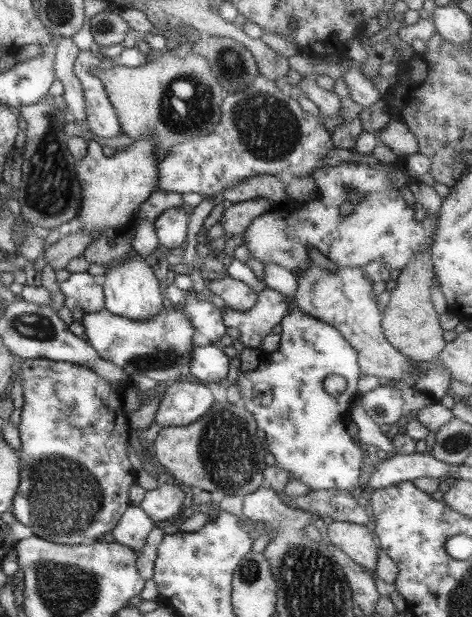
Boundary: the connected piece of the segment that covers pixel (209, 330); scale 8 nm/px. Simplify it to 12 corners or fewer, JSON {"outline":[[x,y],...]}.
{"outline":[[174,285],[167,297],[183,311],[192,326],[211,343],[226,333],[221,309],[209,299]]}

